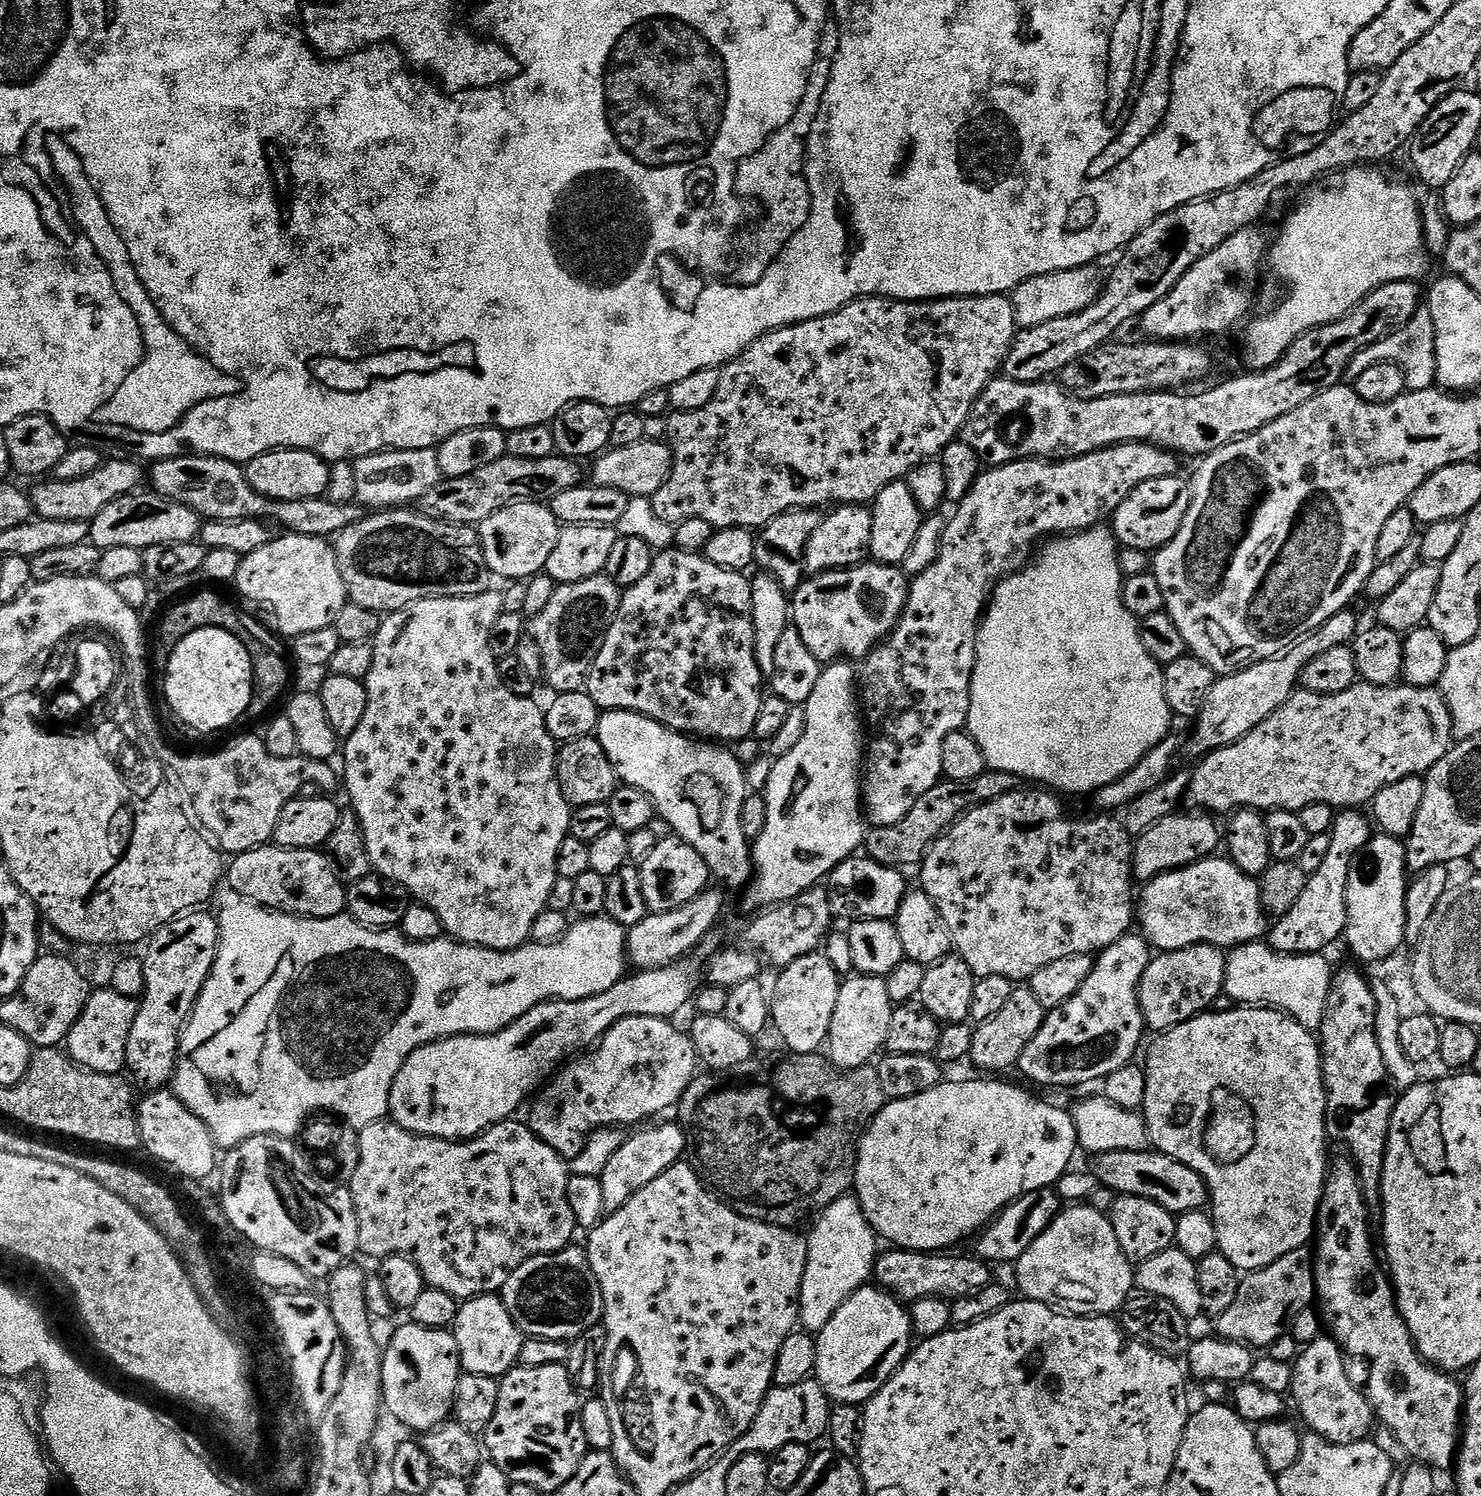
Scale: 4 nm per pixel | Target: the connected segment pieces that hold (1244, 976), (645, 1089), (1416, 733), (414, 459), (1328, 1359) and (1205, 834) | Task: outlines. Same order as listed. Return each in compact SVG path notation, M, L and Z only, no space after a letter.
M1264 942L1237 944L1224 962L1223 995L1240 1006L1275 1008L1295 1018L1303 1028L1319 1029L1334 975L1326 957L1324 954L1289 956L1287 952L1275 952Z
M632 1015L624 1019L620 1019L608 1032L605 1032L601 1037L599 1044L591 1049L588 1053L577 1057L576 1061L568 1065L564 1070L563 1068L548 1082L548 1086L537 1095L538 1100L535 1102L530 1118L528 1118L528 1125L531 1131L537 1138L546 1142L551 1149L553 1149L560 1156L566 1160L571 1160L577 1157L588 1144L588 1139L597 1129L602 1127L619 1127L624 1126L620 1124L636 1124L643 1123L644 1119L654 1116L665 1109L670 1109L674 1104L678 1103L688 1086L691 1084L696 1068L699 1067L699 1056L696 1053L696 1048L693 1045L691 1037L684 1031L678 1030L670 1021L661 1016L648 1016L648 1015Z
M1357 682L1338 694L1326 694L1325 696L1297 690L1292 693L1292 696L1281 708L1274 714L1270 714L1270 718L1266 718L1266 722L1262 722L1257 728L1250 730L1250 734L1243 736L1239 742L1209 752L1207 756L1203 757L1197 763L1200 765L1196 769L1191 769L1191 780L1186 793L1186 800L1187 803L1193 804L1191 806L1193 809L1207 810L1212 814L1217 814L1216 812L1232 814L1237 809L1255 809L1264 814L1273 810L1299 813L1300 808L1308 808L1311 804L1329 804L1330 807L1336 808L1335 810L1356 810L1372 801L1378 794L1378 790L1382 790L1407 776L1420 776L1427 773L1428 769L1433 768L1447 754L1453 743L1450 710L1446 706L1444 697L1440 695L1436 688L1410 688L1407 686L1387 688L1386 686L1374 686L1373 684Z
M436 448L426 450L385 450L361 456L352 464L355 503L368 510L391 510L419 502L422 494L438 486L442 478Z
M1328 1334L1321 1340L1313 1339L1305 1348L1308 1349L1294 1360L1290 1396L1296 1399L1297 1410L1308 1423L1307 1431L1331 1444L1353 1444L1369 1439L1374 1428L1374 1413L1357 1381L1355 1384L1348 1373L1349 1361L1344 1349Z
M1202 812L1172 813L1159 820L1144 833L1139 835L1133 843L1132 868L1133 877L1142 884L1155 879L1165 872L1184 868L1186 865L1194 864L1199 860L1211 857L1218 844L1220 846L1221 833L1213 817Z

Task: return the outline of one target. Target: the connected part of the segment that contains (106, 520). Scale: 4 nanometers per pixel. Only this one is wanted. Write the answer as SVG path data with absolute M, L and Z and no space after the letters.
M137 490L98 510L88 525L88 540L101 550L114 546L134 546L143 550L150 546L166 546L169 542L193 542L200 535L201 523L202 518L190 510L190 506L162 498L151 490Z

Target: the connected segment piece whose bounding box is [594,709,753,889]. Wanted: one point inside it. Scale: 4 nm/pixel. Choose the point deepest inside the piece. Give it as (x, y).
(698, 787)

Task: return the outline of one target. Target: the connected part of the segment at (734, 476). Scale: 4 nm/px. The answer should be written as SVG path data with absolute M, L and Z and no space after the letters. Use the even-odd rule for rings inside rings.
M1007 295L949 296L942 300L890 300L886 296L864 296L860 300L850 301L845 308L826 314L822 318L791 324L785 328L775 328L773 332L759 336L749 348L719 369L718 390L714 390L714 398L706 402L702 410L672 412L667 417L669 420L666 440L669 445L716 444L716 452L673 451L672 469L668 481L650 498L654 514L673 526L681 524L686 518L702 518L702 522L710 522L716 530L721 528L759 530L770 523L775 516L790 512L794 508L815 509L820 506L816 504L871 505L883 488L903 481L912 468L924 461L939 457L944 447L963 433L972 403L993 380L994 374L1001 371L1004 356L1015 340L1017 331L1014 306ZM731 456L736 456L736 465L733 468L728 461Z

